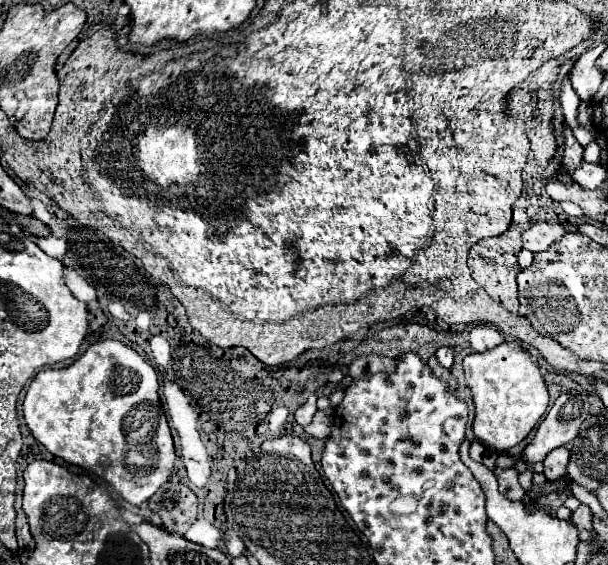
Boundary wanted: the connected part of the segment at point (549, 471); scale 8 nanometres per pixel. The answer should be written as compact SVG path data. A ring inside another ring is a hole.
M564 447L550 451L550 455L546 455L546 459L544 459L544 471L542 471L546 481L556 481L556 479L564 477L568 459L570 459L570 451Z

